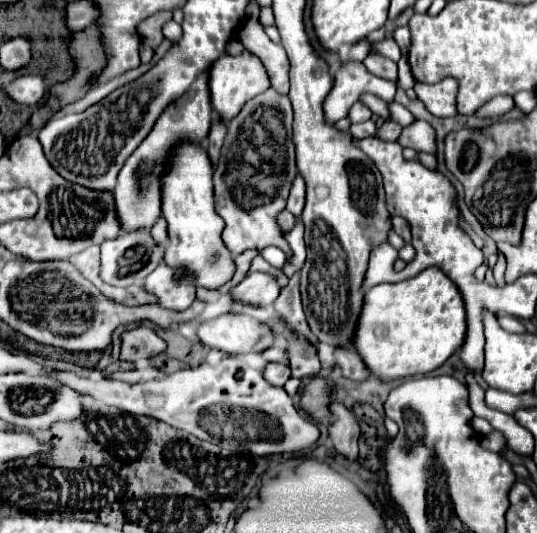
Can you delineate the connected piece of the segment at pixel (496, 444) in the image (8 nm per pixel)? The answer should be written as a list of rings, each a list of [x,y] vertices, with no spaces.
[[[493,431],[491,435],[487,435],[487,437],[483,437],[483,447],[487,447],[489,451],[495,451],[495,453],[499,453],[505,445],[507,445],[507,441],[505,441],[505,435],[501,433],[501,431]]]

